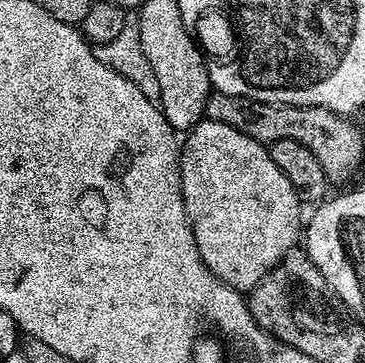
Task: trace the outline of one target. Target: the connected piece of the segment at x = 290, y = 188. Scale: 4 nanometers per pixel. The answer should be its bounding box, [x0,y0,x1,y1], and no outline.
[180,118,299,293]

